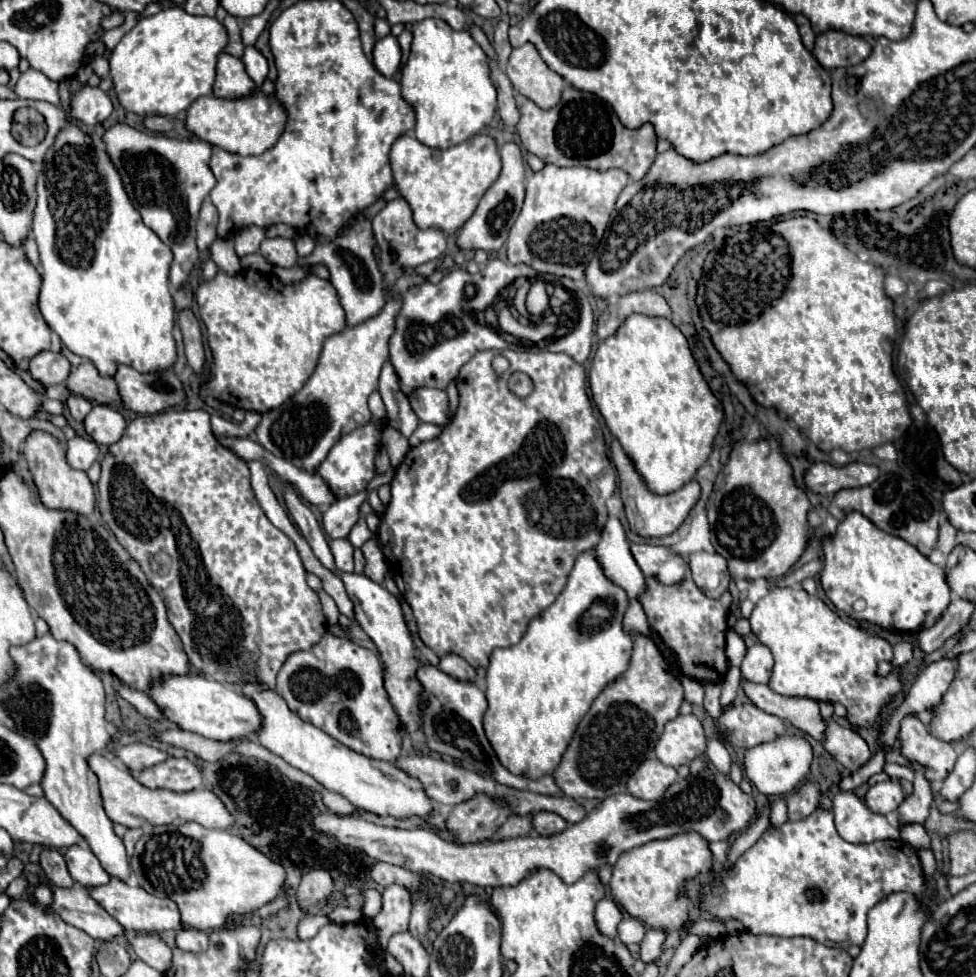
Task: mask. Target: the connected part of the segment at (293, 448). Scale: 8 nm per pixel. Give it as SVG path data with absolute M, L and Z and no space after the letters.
M390 293L378 315L330 335L324 341L316 371L306 385L294 393L290 401L262 415L262 423L256 427L258 443L304 471L316 471L320 461L328 455L328 449L332 449L344 433L368 423L372 419L368 395L378 389L380 369L388 359L388 339L396 329L394 319L398 311L400 299Z

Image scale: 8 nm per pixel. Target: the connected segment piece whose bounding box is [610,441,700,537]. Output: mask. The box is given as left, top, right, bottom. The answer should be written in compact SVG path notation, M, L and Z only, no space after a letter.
M612 441L610 445L610 453L612 453L612 461L618 469L618 477L620 477L620 495L624 501L624 509L626 509L626 517L630 523L630 529L642 537L664 537L674 533L684 519L688 517L690 509L696 505L696 501L700 499L700 483L696 479L692 479L688 485L684 485L682 489L668 493L668 495L656 495L652 493L644 479L640 477L640 473L634 469L632 459L624 453L622 445L618 441Z

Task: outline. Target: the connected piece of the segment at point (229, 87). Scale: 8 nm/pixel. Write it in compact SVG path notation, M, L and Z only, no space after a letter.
M222 53L216 67L216 83L214 83L214 95L222 99L238 99L250 95L256 85L248 77L242 59L236 59L228 53Z

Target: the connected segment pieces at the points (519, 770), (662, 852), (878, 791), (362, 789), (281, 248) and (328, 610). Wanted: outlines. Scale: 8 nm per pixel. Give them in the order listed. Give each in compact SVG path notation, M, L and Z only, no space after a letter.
M584 551L574 563L564 591L548 609L528 623L522 639L512 647L494 649L486 669L488 711L484 715L484 731L498 759L510 773L526 775L530 779L550 775L558 767L562 753L572 741L572 735L592 701L610 681L618 679L628 669L634 639L622 627L626 609L626 591L604 575L594 551Z
M698 833L674 835L664 841L650 841L642 847L620 855L610 879L614 901L632 917L650 925L652 929L666 929L668 933L684 927L688 919L688 897L680 895L684 881L698 873L708 873L712 867L712 853L708 841Z
M882 781L868 789L866 805L882 815L888 815L900 807L904 801L904 791L898 781Z
M248 681L248 685L240 685L242 695L254 701L262 715L260 731L256 733L258 741L272 751L274 755L282 757L292 767L312 775L322 787L326 787L332 793L338 793L346 797L356 809L366 809L370 813L382 815L382 817L428 817L432 811L432 799L424 793L420 781L408 777L398 767L386 761L368 759L340 741L332 739L324 731L316 729L312 723L302 721L296 713L292 713L286 705L286 701L270 689L264 689L260 681Z
M272 237L264 239L260 243L260 253L272 263L272 265L282 265L282 267L294 267L298 261L296 247L292 239L284 237Z
M321 590L318 592L318 596L322 605L323 613L326 615L326 619L328 619L328 625L336 625L338 623L338 617L340 615L340 611L338 610L338 607L324 590Z

